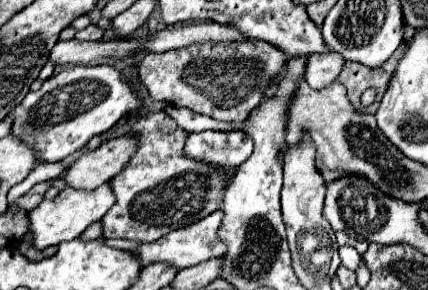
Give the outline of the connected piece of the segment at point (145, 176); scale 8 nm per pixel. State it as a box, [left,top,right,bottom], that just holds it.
[100,113,224,243]

